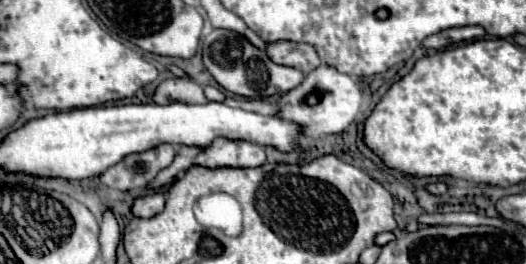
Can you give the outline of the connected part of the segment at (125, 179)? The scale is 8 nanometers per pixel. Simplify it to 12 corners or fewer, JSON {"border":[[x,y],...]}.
{"border":[[175,146],[125,156],[99,180],[107,188],[147,186],[175,158]]}

